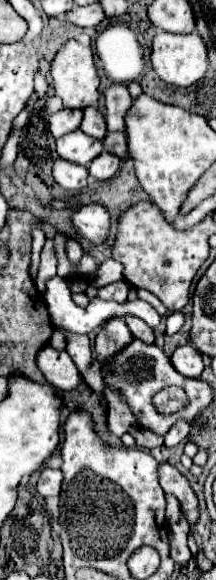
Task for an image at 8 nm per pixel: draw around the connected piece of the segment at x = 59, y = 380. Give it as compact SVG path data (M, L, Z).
M46 344L40 348L36 364L48 380L48 384L60 388L62 392L70 392L82 382L82 376L66 350L58 352L56 348L50 348L50 344Z

